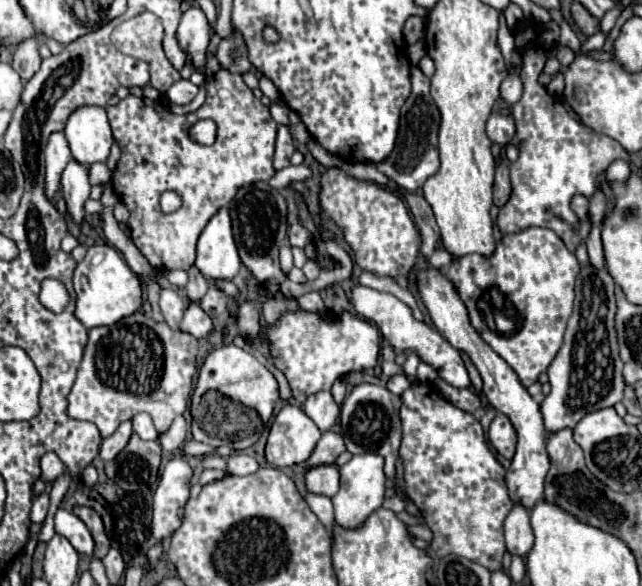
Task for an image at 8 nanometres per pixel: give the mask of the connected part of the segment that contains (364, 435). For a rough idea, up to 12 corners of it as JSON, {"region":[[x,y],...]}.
{"region":[[354,386],[340,424],[348,452],[380,454],[398,492],[400,416],[384,386]]}

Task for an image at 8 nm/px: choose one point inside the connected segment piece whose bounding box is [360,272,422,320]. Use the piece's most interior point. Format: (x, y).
(383, 283)

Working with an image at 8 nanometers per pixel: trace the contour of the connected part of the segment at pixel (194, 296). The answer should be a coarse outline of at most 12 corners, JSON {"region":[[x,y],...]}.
{"region":[[196,266],[188,270],[190,302],[200,304],[208,280]]}

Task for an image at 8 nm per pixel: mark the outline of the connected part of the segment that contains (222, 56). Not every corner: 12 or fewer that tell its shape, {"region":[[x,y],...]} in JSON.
{"region":[[238,32],[222,40],[220,66],[244,74],[250,70],[246,44]]}

